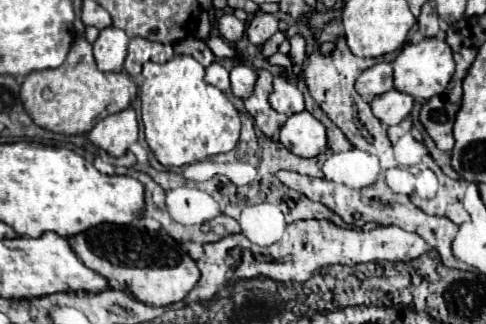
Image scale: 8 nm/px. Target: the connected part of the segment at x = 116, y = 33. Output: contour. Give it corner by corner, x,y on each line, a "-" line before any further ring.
106,27
94,43
94,57
100,71
120,71
126,59
130,37
116,27

